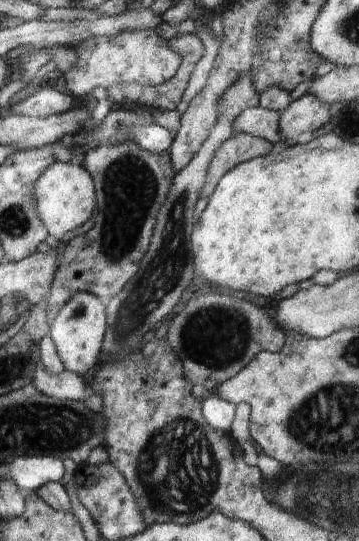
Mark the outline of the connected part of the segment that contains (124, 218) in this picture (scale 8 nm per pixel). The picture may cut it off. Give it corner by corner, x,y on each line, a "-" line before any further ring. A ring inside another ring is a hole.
131,139
128,141
121,141
119,143
101,143
97,145
89,147
88,150
84,154
84,165
85,168
90,172
92,178
95,180
95,191
97,193
97,215
94,216
94,224
92,228
73,238
69,243
66,244
65,253
59,259
57,274
55,274
55,280
52,282
52,286
49,290
47,301
49,306
46,306
47,312
49,314
57,314
60,310
67,304
68,300
75,294
81,291
89,291
93,294
96,294
99,298
106,298
106,300
110,300
112,297
115,297
117,293
120,292
121,289
124,288
125,285
128,284
129,281
132,280
133,277
136,276
136,273
140,270
140,262
143,260
145,253
148,252
149,245
152,240
152,233
155,232
156,222
158,221
157,212
159,212
159,208
162,208
164,202
167,200
167,196
169,190
171,190
171,186
175,184
173,180
173,176
175,176
175,172
173,172
173,166
171,166
171,160
169,160
169,151
163,152
153,152
146,151
142,149
137,143
134,143

